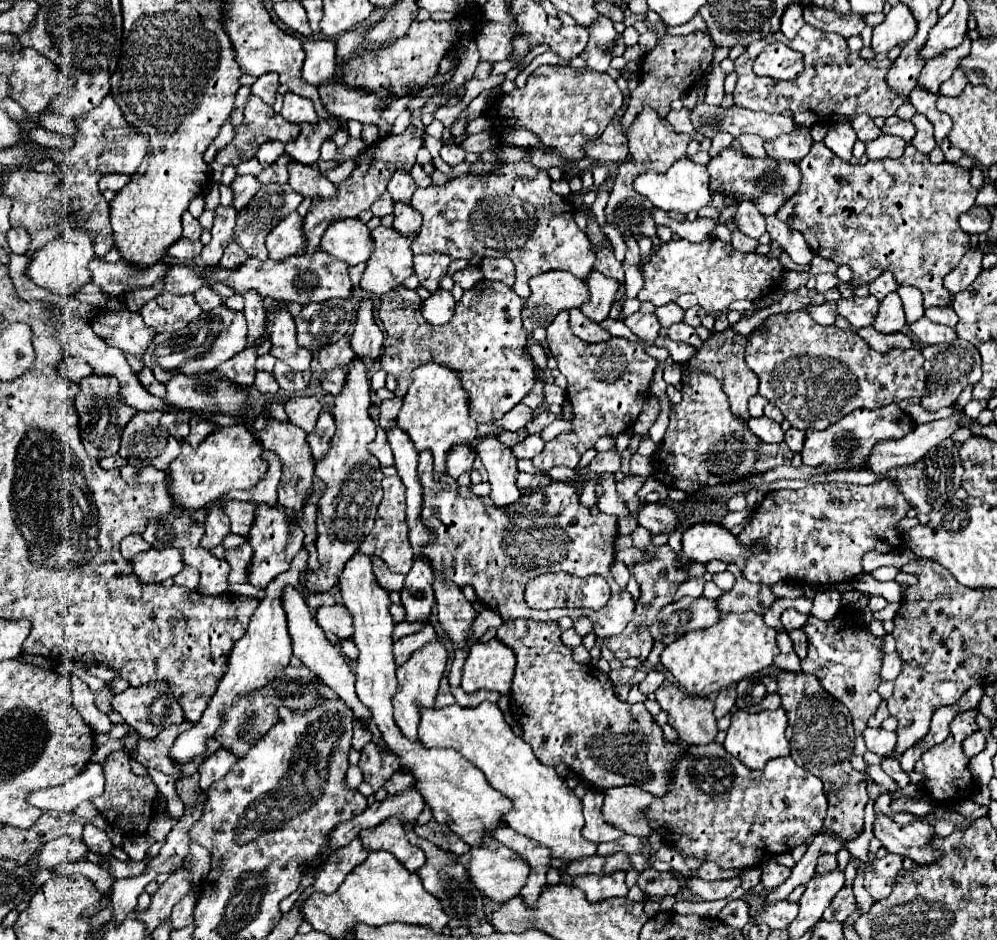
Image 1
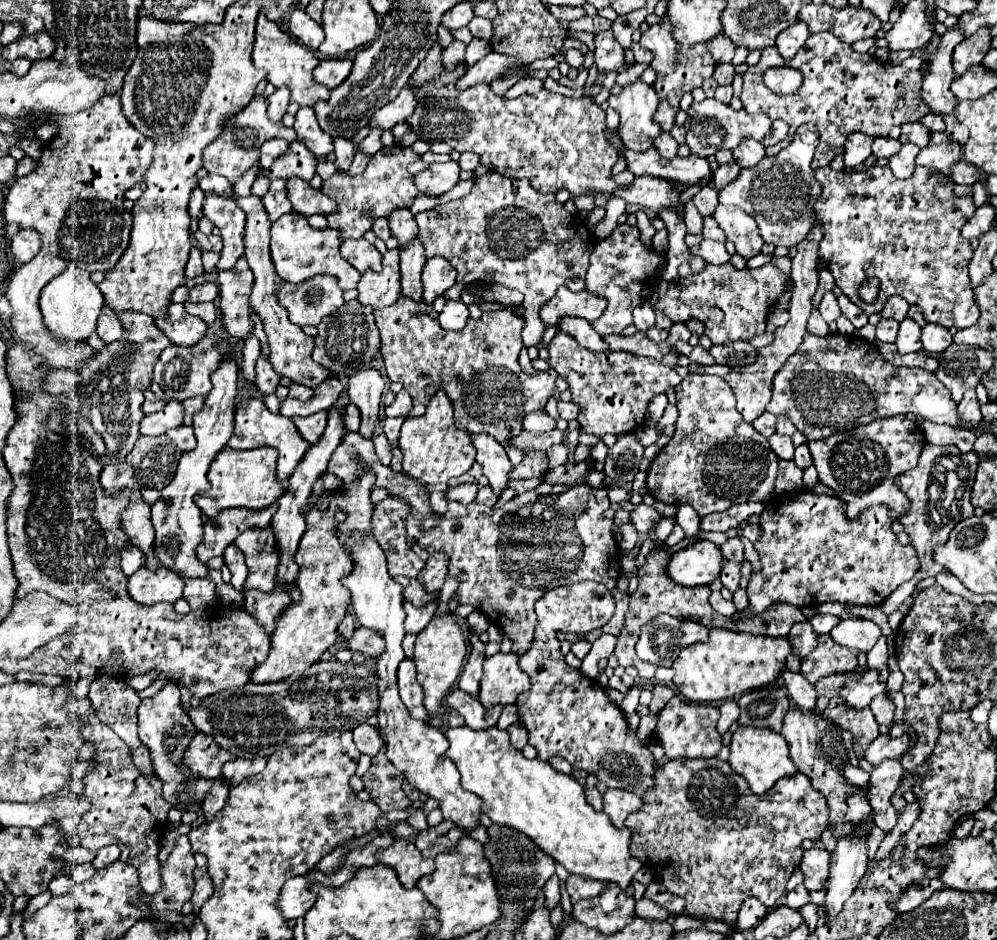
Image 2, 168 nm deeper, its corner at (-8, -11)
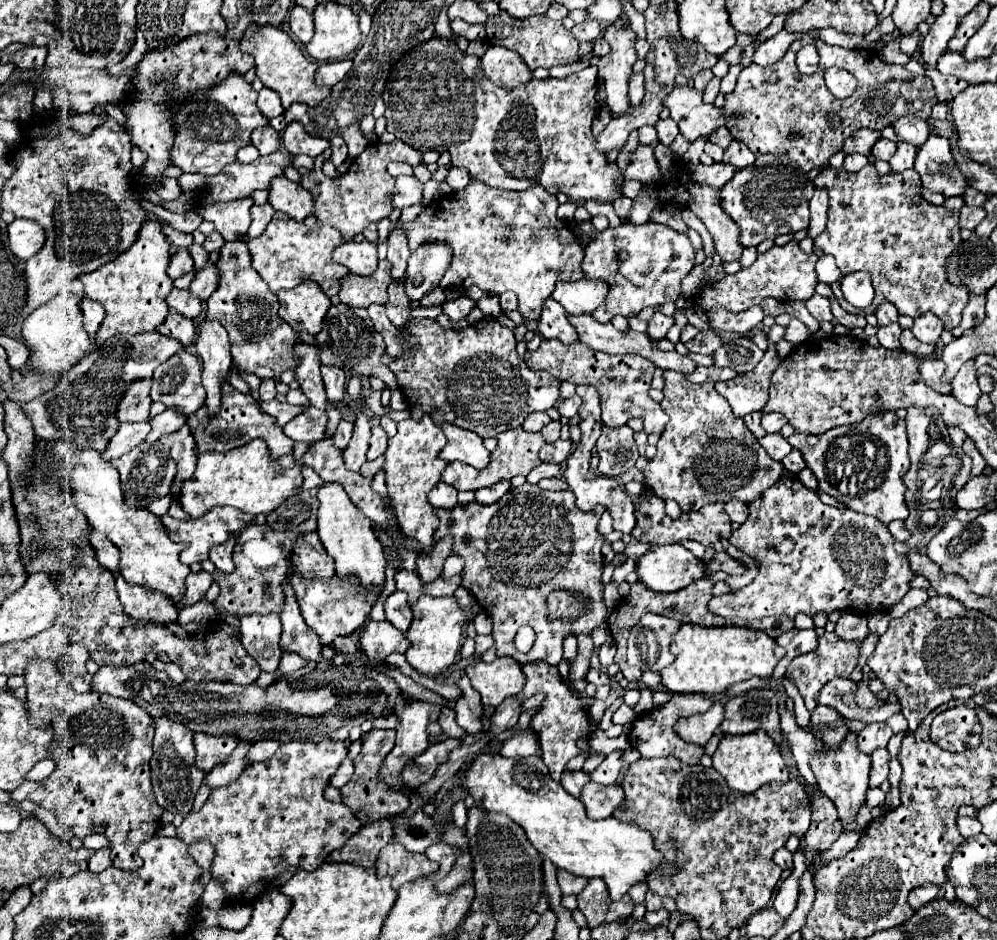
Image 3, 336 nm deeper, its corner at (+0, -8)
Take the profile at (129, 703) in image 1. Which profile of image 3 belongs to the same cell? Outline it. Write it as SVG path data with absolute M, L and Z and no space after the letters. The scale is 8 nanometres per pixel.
M169 718L155 720L155 740L153 740L153 758L151 758L151 780L157 802L169 810L171 814L183 812L187 814L193 808L195 794L203 784L205 772L195 766L195 746L193 732L179 722L171 722Z

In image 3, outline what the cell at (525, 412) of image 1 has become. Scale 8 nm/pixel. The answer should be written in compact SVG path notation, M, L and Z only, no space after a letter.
M533 412L533 414L529 414L527 418L525 418L525 422L523 422L523 428L527 430L527 432L539 432L545 424L549 424L551 422L551 418L545 414L545 412Z

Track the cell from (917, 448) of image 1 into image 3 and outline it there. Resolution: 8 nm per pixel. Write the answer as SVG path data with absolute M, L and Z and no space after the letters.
M961 368L959 374L955 376L955 380L951 382L953 386L953 396L965 404L965 406L975 406L979 396L981 396L981 390L979 390L979 384L977 384L977 374L973 372L973 368Z

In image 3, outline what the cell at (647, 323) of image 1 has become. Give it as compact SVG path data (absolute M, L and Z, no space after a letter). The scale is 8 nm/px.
M661 312L653 314L653 318L649 320L649 328L647 328L647 334L653 338L653 340L661 340L665 338L665 334L669 332L669 328L675 324L675 318L673 316L665 316Z

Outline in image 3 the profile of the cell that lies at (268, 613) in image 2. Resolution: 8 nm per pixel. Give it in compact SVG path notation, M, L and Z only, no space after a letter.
M277 614L267 616L245 616L241 618L243 648L249 656L259 662L263 672L275 672L279 666L279 638L281 638L281 620Z

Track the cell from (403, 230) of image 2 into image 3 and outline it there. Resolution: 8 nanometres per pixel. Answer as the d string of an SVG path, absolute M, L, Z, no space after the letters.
M395 222L395 228L391 230L391 236L387 240L389 252L387 260L393 264L391 268L391 280L405 280L405 268L407 268L407 258L411 254L407 246L407 238L403 234L403 226Z

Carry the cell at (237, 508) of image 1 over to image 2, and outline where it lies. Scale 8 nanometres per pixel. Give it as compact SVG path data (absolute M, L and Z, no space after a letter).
M251 527L234 541L234 544L243 551L245 559L249 561L249 575L245 581L245 589L261 589L273 591L279 555L275 553L275 537L273 529L265 527Z

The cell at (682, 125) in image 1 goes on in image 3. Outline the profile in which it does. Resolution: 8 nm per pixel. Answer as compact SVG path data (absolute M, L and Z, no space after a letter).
M667 118L667 120L659 120L659 122L655 124L655 130L657 130L659 142L665 144L665 146L669 146L669 144L675 140L675 136L679 134L679 128L677 128L675 120L671 120L671 118Z

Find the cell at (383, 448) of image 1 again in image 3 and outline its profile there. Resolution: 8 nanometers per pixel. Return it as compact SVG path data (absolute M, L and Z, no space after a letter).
M375 424L371 428L371 440L369 440L369 450L367 450L367 460L379 458L385 450L387 450L387 434L385 434L385 430L379 424Z

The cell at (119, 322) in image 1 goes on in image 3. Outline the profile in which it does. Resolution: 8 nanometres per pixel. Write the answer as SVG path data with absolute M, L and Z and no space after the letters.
M85 296L81 300L81 312L83 312L83 326L85 326L87 334L93 338L103 322L103 318L105 318L105 310L97 300L91 300Z

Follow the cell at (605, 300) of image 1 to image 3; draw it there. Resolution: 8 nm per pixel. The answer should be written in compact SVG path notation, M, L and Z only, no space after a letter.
M621 224L599 232L597 238L591 240L585 248L581 266L587 278L601 278L611 284L605 302L593 312L595 320L605 324L615 314L627 318L639 314L647 306L675 302L681 296L681 280L695 266L695 252L685 234L679 234L665 224Z

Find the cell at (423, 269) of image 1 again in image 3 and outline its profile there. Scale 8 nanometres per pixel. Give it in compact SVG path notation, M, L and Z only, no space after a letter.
M439 240L423 244L423 248L411 252L405 276L407 298L421 300L429 290L439 286L449 264L451 264L451 248L447 248L447 244Z

